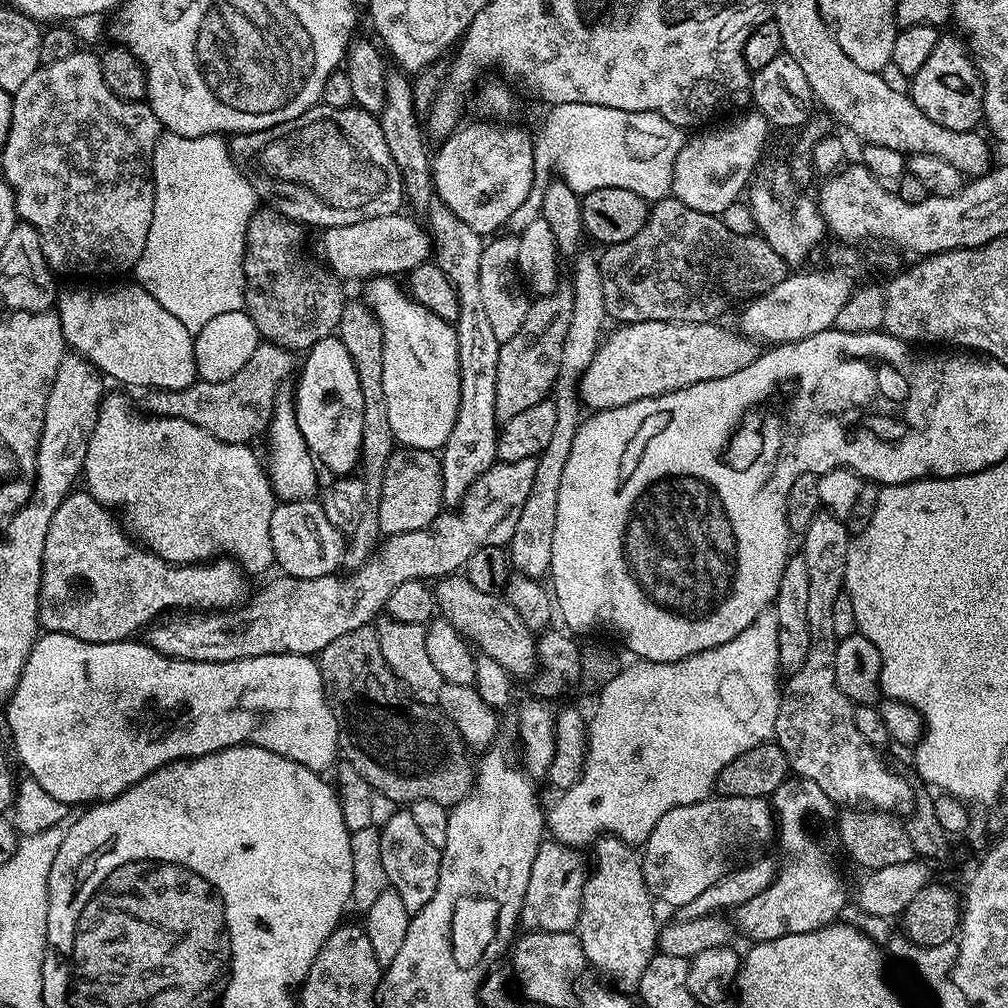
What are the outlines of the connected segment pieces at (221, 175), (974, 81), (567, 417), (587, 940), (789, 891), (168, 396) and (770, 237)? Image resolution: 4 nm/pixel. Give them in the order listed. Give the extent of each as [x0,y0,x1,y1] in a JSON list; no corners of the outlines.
[[134,131,258,326],[910,35,984,132],[510,251,606,580],[576,834,660,992],[734,775,848,941],[147,342,293,445],[746,159,826,266]]

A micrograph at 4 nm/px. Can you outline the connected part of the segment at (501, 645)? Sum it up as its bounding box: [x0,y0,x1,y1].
[434,574,538,678]

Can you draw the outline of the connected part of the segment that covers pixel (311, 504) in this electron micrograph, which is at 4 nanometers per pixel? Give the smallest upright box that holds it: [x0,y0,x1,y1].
[270,499,345,578]

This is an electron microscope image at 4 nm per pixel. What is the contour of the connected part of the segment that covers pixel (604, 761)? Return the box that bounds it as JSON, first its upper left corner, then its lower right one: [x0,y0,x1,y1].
[546,610,782,848]

